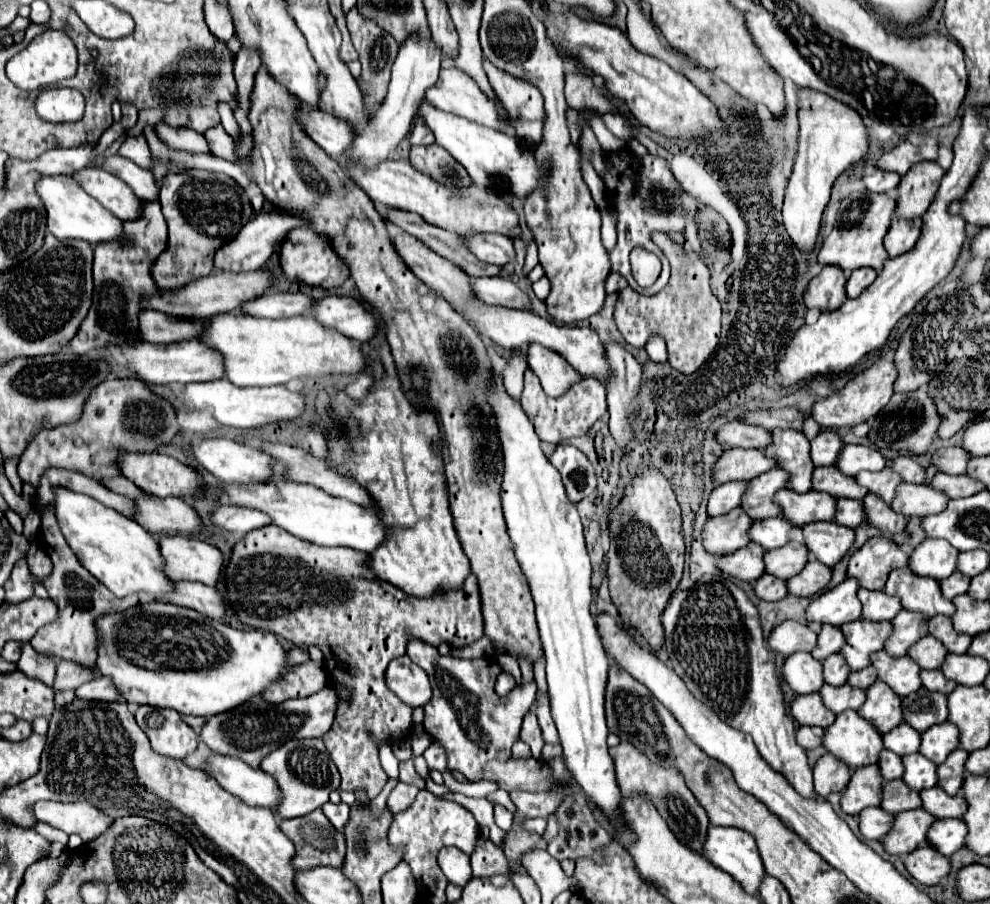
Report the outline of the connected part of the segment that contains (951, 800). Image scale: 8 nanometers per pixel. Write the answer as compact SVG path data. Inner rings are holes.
M942 788L922 790L922 808L936 818L962 818L966 814L964 796L950 796Z

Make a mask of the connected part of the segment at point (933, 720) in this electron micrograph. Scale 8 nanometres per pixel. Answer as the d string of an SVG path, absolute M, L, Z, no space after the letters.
M920 688L910 696L902 698L902 712L904 712L906 724L916 728L918 732L924 732L930 726L942 724L948 720L946 694Z

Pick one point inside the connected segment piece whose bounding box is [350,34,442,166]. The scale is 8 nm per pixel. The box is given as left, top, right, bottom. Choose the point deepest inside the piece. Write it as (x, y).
(416, 67)

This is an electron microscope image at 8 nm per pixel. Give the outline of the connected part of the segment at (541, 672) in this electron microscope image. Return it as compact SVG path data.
M544 654L534 663L533 672L534 672L534 680L537 685L537 690L540 692L546 692L548 690L548 685L546 681L546 673L545 673L546 660Z

